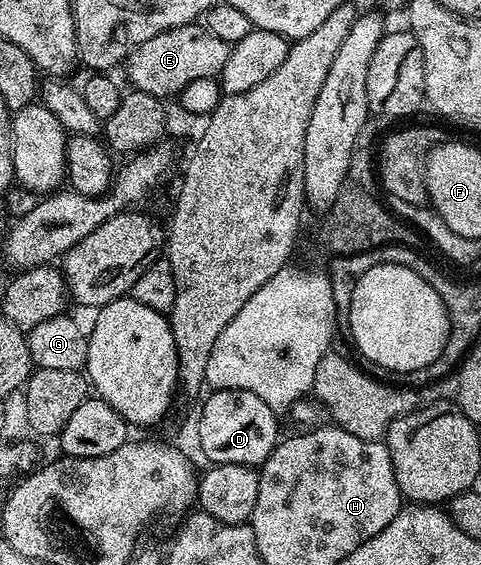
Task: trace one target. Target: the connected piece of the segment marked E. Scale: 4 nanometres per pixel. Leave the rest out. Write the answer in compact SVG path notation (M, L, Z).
M205 24L172 27L163 33L152 35L148 43L140 43L130 50L130 56L124 62L126 77L134 89L144 91L153 97L173 98L195 79L218 77L224 63L228 63L230 47L224 39L216 39L216 35L209 33Z

